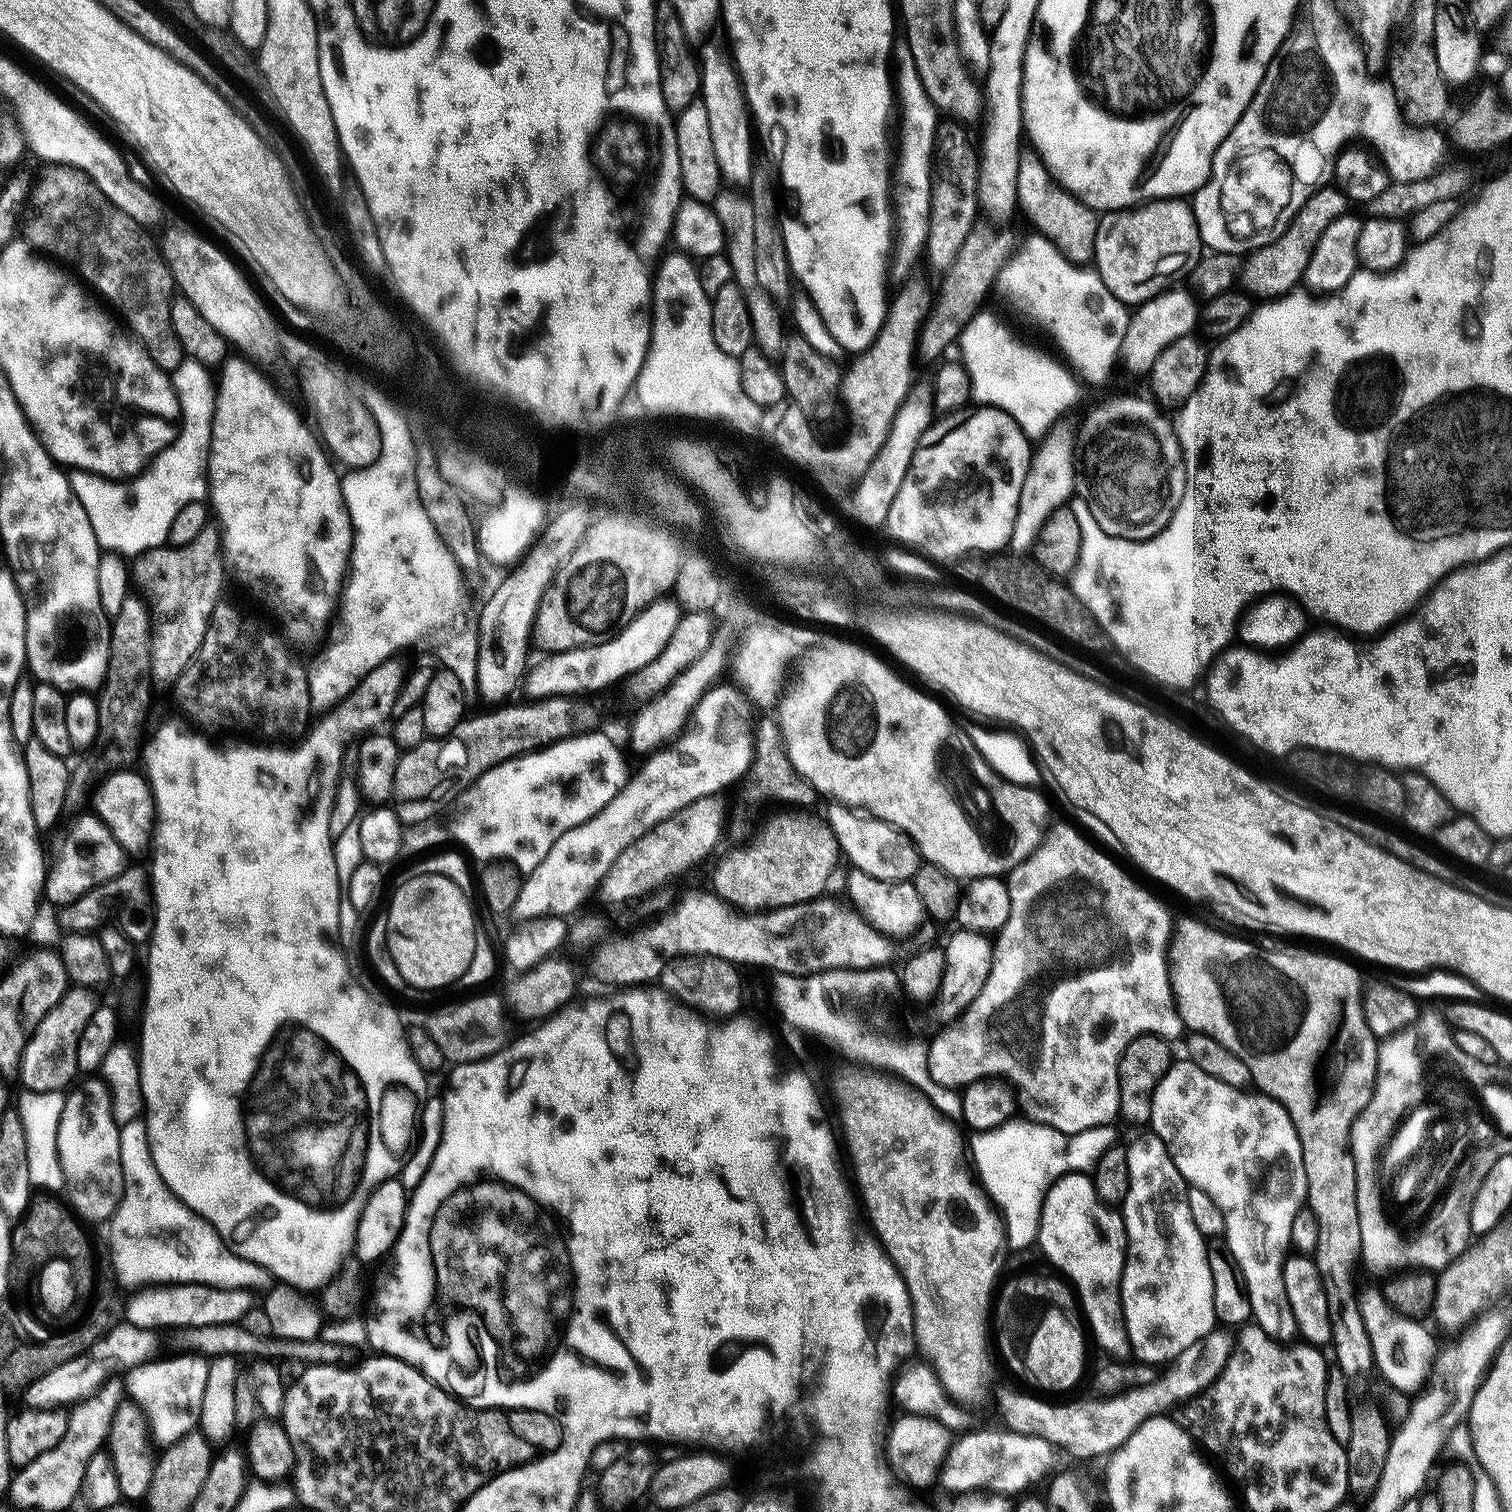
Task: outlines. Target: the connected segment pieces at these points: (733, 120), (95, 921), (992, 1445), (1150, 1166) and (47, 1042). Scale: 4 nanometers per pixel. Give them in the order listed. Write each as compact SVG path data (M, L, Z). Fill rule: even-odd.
M716 52L706 53L704 60L702 56L698 96L704 101L706 115L710 117L710 139L714 141L714 158L718 158L721 181L728 186L751 185L754 167L754 161L752 161L754 124L750 119L746 103L746 89L740 83L737 69L726 56L724 58Z
M125 867L110 882L94 886L86 894L82 894L74 902L63 905L59 909L60 924L65 933L86 932L95 933L108 926L115 926L128 935L133 942L151 941L154 905L152 902L152 885L147 871L140 868Z
M978 1430L960 1437L949 1448L941 1468L939 1481L952 1494L982 1491L988 1494L1012 1496L1030 1482L1047 1477L1052 1471L1056 1450L1045 1439L1001 1430Z
M1151 1130L1145 1132L1145 1136L1140 1136L1133 1144L1129 1143L1127 1145L1128 1157L1126 1158L1126 1166L1130 1170L1130 1186L1123 1193L1124 1208L1122 1207L1122 1215L1124 1218L1124 1233L1128 1239L1128 1250L1124 1254L1124 1269L1120 1279L1120 1301L1124 1311L1124 1328L1128 1331L1128 1347L1131 1355L1137 1361L1149 1366L1155 1366L1155 1364L1164 1366L1172 1361L1175 1356L1182 1354L1182 1350L1186 1350L1186 1346L1194 1346L1194 1342L1198 1342L1203 1336L1213 1332L1217 1327L1218 1321L1214 1310L1214 1278L1210 1278L1209 1245L1206 1243L1204 1236L1198 1232L1198 1228L1194 1224L1193 1215L1190 1214L1190 1202L1188 1201L1189 1185L1184 1183L1178 1166L1174 1166L1174 1162L1170 1158L1162 1138L1158 1138L1156 1133Z
M79 986L69 987L64 997L54 1006L54 1010L50 1010L50 1014L46 1014L46 1018L38 1022L31 1038L28 1039L20 1063L18 1080L19 1083L24 1083L22 1085L25 1089L63 1093L77 1079L75 1076L78 1076L76 1067L78 1038L82 1038L82 1030L86 1030L86 1022L90 1022L90 1014L94 1014L94 1010L98 1007L98 1000L92 995L89 989Z

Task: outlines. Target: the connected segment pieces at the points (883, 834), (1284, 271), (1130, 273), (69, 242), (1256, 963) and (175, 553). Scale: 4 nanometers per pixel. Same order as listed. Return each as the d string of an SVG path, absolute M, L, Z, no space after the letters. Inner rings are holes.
M832 802L827 805L826 819L834 830L843 859L852 863L857 872L870 874L879 880L911 880L920 869L922 857L912 839L900 832L894 825L876 816L861 814L857 809L843 803Z
M1325 186L1317 190L1309 200L1301 203L1298 214L1292 217L1288 229L1281 236L1243 257L1238 277L1239 287L1249 297L1260 302L1271 302L1276 297L1293 291L1303 281L1304 271L1310 262L1310 254L1314 254L1314 246L1318 246L1318 238L1322 238L1330 222L1345 215L1347 208L1344 207L1349 207L1349 204L1348 197L1335 186Z
M1165 198L1163 200L1150 200L1141 203L1135 208L1122 208L1116 212L1105 212L1099 217L1100 225L1098 226L1098 234L1094 242L1094 270L1102 278L1102 282L1106 286L1106 290L1110 290L1110 294L1114 298L1121 300L1125 306L1139 306L1144 304L1150 298L1154 298L1160 292L1167 292L1169 288L1177 283L1176 280L1192 271L1193 266L1199 262L1202 255L1202 245L1200 235L1198 234L1198 226L1196 225L1196 215L1192 212L1191 203L1184 198Z
M49 163L44 169L46 170L37 178L36 185L33 183L27 193L26 207L22 212L23 239L27 240L37 253L47 254L57 261L65 260L60 261L65 265L73 264L80 271L79 279L90 288L92 284L93 293L101 292L105 296L103 299L119 313L123 323L143 344L150 358L154 358L154 362L162 371L170 374L186 357L170 318L174 299L172 272L157 241L155 244L138 222L108 201L106 195L102 194L86 173L68 164Z
M1184 916L1175 921L1172 925L1172 939L1168 941L1168 981L1172 987L1172 998L1175 1003L1180 1020L1184 1023L1185 1029L1189 1033L1201 1032L1214 1042L1222 1042L1230 1054L1238 1054L1242 1062L1246 1062L1248 1075L1251 1083L1255 1085L1264 1095L1277 1100L1290 1114L1290 1122L1298 1122L1298 1116L1302 1118L1302 1158L1306 1166L1306 1186L1308 1187L1308 1198L1306 1201L1307 1211L1314 1214L1318 1222L1318 1246L1314 1253L1314 1259L1318 1266L1318 1274L1322 1278L1322 1286L1326 1290L1326 1306L1330 1306L1330 1326L1332 1327L1332 1344L1336 1348L1336 1356L1340 1359L1339 1371L1345 1376L1355 1377L1356 1367L1373 1367L1372 1347L1368 1341L1368 1331L1362 1322L1360 1313L1360 1301L1358 1299L1358 1287L1356 1288L1356 1264L1361 1263L1360 1251L1362 1250L1362 1226L1358 1226L1358 1202L1356 1201L1356 1167L1352 1157L1352 1124L1362 1114L1362 1110L1370 1102L1372 1091L1376 1085L1376 1049L1378 1047L1378 1037L1372 1033L1370 1026L1366 1026L1364 1017L1364 1003L1362 1001L1362 983L1360 984L1360 972L1351 964L1351 959L1340 956L1327 956L1324 952L1271 952L1268 948L1259 948L1256 944L1251 944L1248 940L1239 940L1236 936L1227 936L1224 932L1219 932L1216 928L1211 928L1208 924L1203 924L1200 920L1195 920L1192 916ZM1312 1084L1320 1088L1320 1116L1318 1112L1314 1114L1312 1106Z
M209 526L202 530L202 534L198 534L198 538L194 538L194 542L190 542L186 546L178 546L177 548L171 546L165 546L163 548L149 548L147 552L140 553L135 557L130 564L130 580L133 585L136 584L139 595L142 597L144 603L147 605L152 623L154 625L152 630L152 678L157 685L168 684L168 686L175 685L175 682L182 673L190 666L190 662L198 654L198 650L202 646L202 638L206 634L206 626L208 625L208 619L210 614L214 610L214 606L221 599L220 591L224 588L224 572L226 576L226 565L224 557L222 555L222 549L220 547L220 533L215 527Z

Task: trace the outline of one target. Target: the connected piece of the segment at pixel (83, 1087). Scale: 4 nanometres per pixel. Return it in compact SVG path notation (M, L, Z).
M100 1078L85 1080L88 1081L85 1084L77 1083L64 1097L57 1132L58 1162L64 1175L66 1193L68 1192L66 1200L71 1211L84 1222L108 1222L124 1193L122 1154L118 1150L120 1126L111 1113L111 1094L104 1081Z

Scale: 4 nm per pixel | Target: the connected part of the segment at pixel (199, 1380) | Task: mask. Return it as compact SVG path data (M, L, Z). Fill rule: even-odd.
M172 1354L169 1360L153 1358L126 1372L126 1396L144 1415L151 1439L167 1446L178 1442L200 1423L202 1394L206 1390L208 1360L202 1355Z

